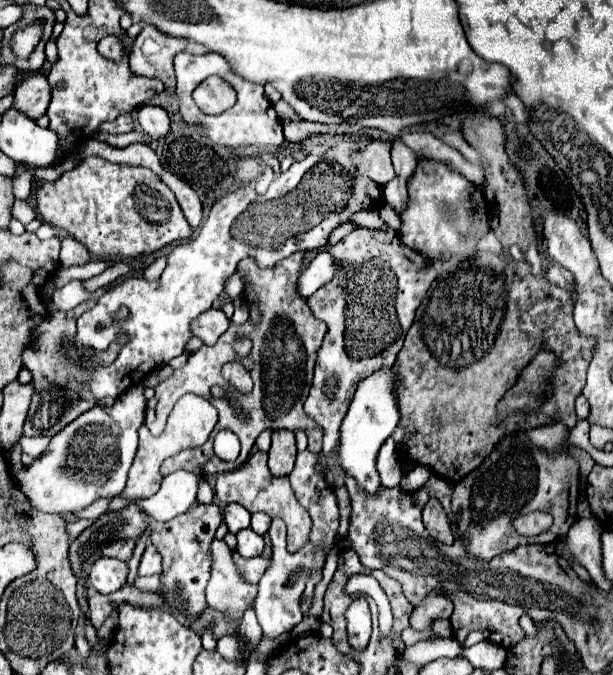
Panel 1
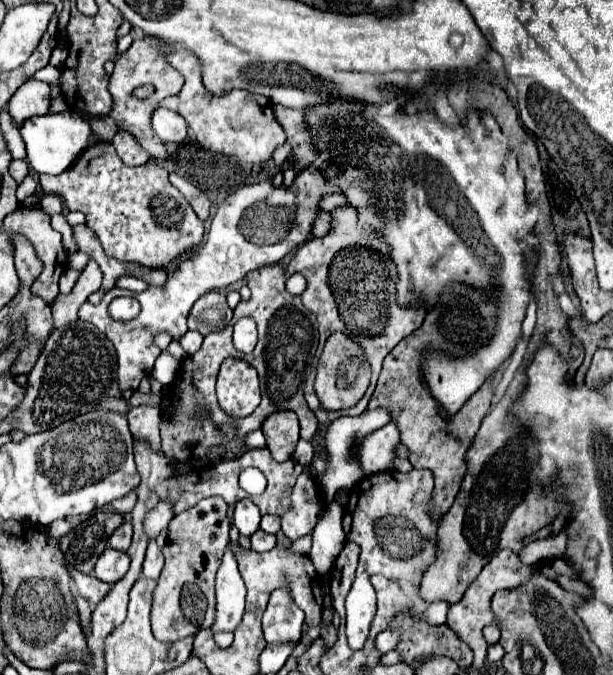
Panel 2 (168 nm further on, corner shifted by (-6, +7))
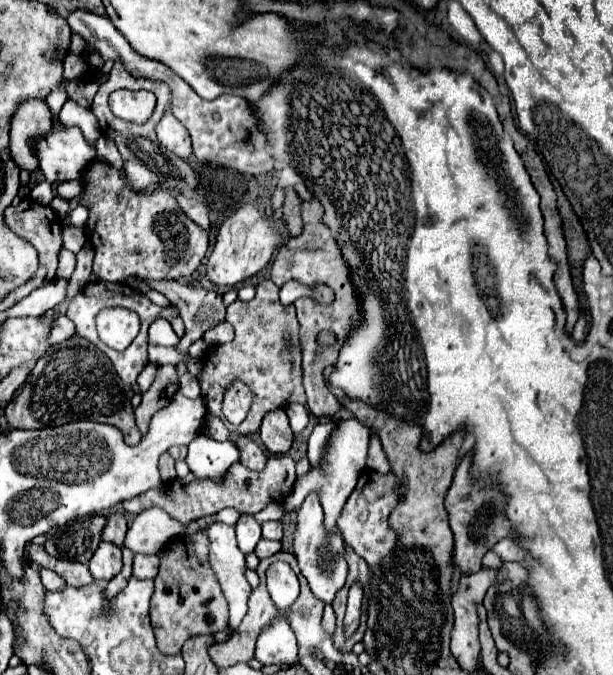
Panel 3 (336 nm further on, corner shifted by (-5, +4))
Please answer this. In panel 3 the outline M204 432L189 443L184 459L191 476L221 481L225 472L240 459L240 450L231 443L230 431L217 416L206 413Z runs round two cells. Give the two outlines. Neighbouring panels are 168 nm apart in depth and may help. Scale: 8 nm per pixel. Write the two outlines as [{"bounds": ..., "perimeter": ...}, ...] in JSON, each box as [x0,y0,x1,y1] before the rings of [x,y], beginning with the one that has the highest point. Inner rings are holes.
[{"bounds":[204,412,230,442],"perimeter":[[[211,412],[206,413],[204,430],[210,438],[220,442],[230,440],[230,431],[223,425],[221,419],[217,419],[217,416],[214,416]]]},{"bounds":[184,431,240,481],"perimeter":[[[204,431],[189,443],[184,462],[191,476],[221,481],[229,467],[239,459],[240,450],[236,444],[210,438]]]}]

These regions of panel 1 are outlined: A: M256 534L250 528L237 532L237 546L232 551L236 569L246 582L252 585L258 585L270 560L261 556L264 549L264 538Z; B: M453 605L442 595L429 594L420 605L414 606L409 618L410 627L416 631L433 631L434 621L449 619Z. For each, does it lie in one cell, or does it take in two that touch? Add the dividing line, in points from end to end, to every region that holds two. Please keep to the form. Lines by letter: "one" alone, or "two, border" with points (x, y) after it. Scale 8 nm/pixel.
A: two, border (234, 549), (245, 557), (260, 556)
B: one

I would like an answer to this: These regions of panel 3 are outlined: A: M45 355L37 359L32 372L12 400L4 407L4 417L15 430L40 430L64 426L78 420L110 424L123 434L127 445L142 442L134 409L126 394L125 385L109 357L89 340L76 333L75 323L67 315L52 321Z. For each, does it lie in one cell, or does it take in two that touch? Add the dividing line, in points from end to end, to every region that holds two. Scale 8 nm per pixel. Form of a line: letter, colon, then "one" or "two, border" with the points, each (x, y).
A: two, border (76, 333), (60, 342), (49, 345)

